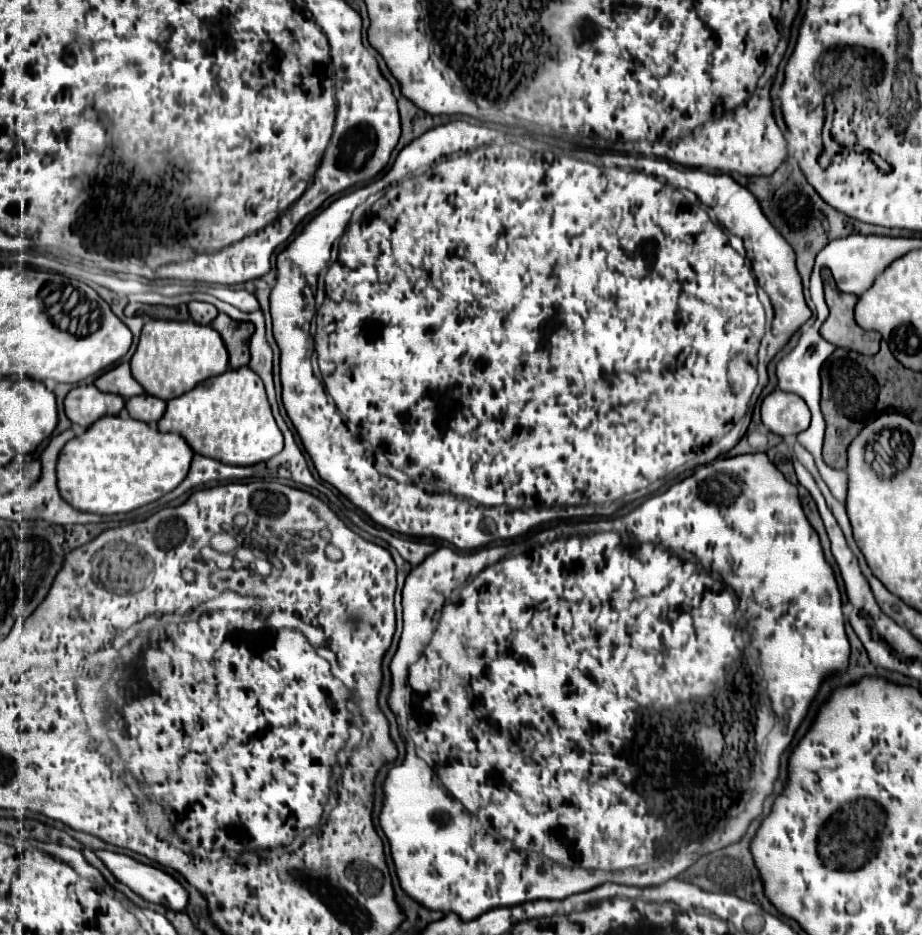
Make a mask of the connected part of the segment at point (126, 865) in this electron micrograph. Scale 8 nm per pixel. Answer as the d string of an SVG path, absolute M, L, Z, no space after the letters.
M96 850L96 856L106 864L106 868L116 876L116 880L126 884L132 892L136 892L144 900L162 904L178 912L186 908L188 904L186 890L160 868L146 866L130 856L108 850Z

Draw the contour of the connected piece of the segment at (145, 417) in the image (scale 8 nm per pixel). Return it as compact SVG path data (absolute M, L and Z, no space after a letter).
M140 394L126 400L126 410L134 420L158 422L166 410L166 402L148 394Z

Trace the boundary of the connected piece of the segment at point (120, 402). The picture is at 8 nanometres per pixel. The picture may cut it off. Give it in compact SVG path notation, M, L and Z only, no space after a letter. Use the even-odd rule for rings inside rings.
M86 384L68 392L64 408L70 422L88 428L102 416L116 416L124 408L124 398L100 392L94 384Z

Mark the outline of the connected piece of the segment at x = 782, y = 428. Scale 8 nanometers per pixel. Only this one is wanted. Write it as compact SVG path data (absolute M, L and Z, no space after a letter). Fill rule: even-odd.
M776 388L762 400L762 422L778 436L800 434L810 426L810 410L806 402L790 392Z

